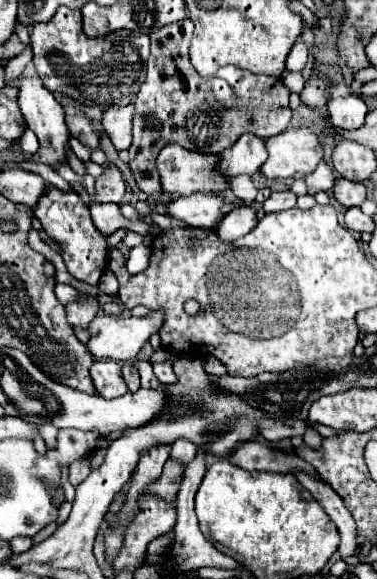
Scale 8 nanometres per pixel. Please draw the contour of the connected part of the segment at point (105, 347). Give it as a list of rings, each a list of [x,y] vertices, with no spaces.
[[[150,312],[150,316],[146,318],[116,318],[116,316],[96,316],[92,320],[92,324],[88,326],[90,332],[90,340],[86,344],[88,352],[96,358],[108,358],[108,360],[134,360],[138,350],[142,348],[144,342],[148,342],[148,338],[160,330],[160,324],[164,322],[164,312]]]

